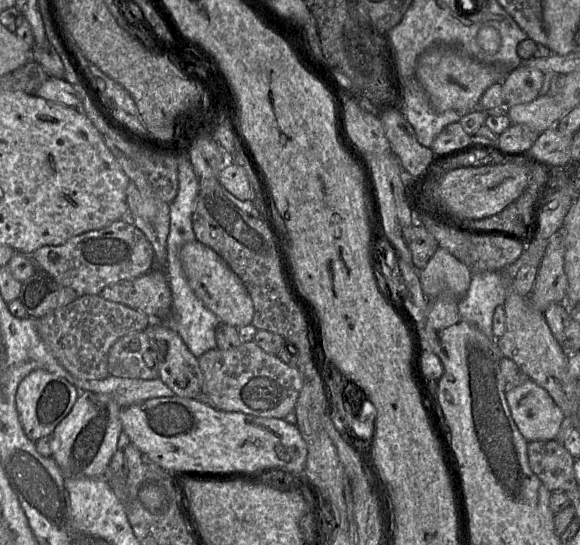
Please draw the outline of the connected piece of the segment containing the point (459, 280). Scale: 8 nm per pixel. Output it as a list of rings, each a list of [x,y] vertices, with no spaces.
[[[441,247],[420,270],[422,290],[429,300],[442,293],[450,293],[458,299],[463,297],[470,286],[471,276],[465,264]]]

